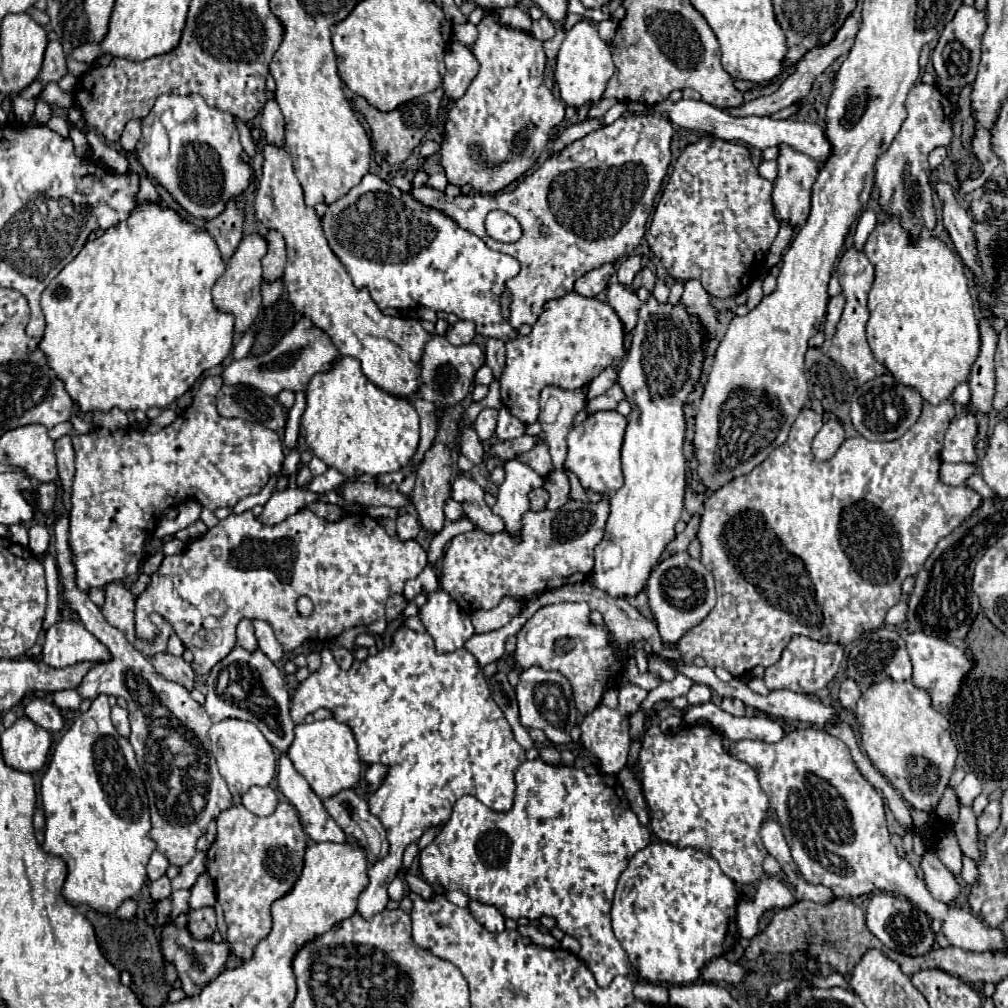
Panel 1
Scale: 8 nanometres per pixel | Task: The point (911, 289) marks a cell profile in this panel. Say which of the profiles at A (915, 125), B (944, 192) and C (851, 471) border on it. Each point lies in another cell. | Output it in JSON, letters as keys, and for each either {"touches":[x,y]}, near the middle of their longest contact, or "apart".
{"A":{"touches":[906,231]},"B":{"touches":[959,257]},"C":{"touches":[936,404]}}

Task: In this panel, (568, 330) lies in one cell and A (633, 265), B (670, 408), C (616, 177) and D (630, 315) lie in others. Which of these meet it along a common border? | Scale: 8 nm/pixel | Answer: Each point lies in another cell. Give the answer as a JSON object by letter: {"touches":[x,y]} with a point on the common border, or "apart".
{"A":"apart","B":{"touches":[623,358]},"C":{"touches":[549,300]},"D":{"touches":[618,317]}}

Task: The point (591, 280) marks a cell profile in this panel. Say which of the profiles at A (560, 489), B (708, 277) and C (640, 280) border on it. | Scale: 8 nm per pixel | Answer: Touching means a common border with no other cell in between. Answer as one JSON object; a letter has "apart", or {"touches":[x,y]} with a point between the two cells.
{"A":"apart","B":"apart","C":"apart"}

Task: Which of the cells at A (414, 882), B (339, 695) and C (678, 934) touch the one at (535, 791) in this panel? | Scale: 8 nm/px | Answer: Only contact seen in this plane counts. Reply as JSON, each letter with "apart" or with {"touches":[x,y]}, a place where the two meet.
{"A":{"touches":[427,882]},"B":{"touches":[485,804]},"C":{"touches":[611,907]}}

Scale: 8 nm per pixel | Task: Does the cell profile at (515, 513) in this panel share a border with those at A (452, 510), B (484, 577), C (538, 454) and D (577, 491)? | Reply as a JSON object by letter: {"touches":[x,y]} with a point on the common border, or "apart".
{"A":"apart","B":{"touches":[520,529]},"C":{"touches":[529,466]},"D":"apart"}

